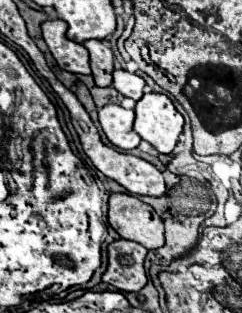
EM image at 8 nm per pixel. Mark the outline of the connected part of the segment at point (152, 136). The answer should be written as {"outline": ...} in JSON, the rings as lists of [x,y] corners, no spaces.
{"outline":[[[146,93],[136,103],[134,131],[152,147],[156,147],[158,153],[172,153],[182,133],[182,127],[184,117],[174,109],[174,103],[168,95]]]}

